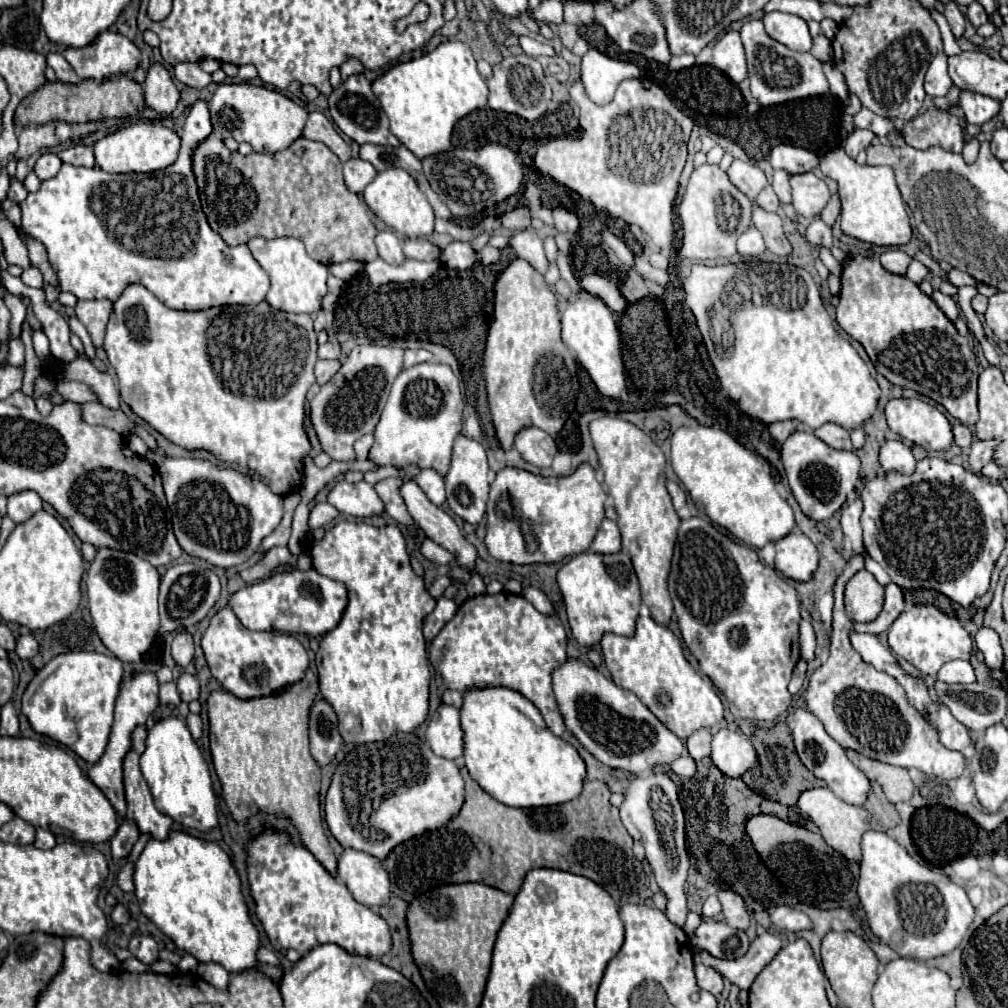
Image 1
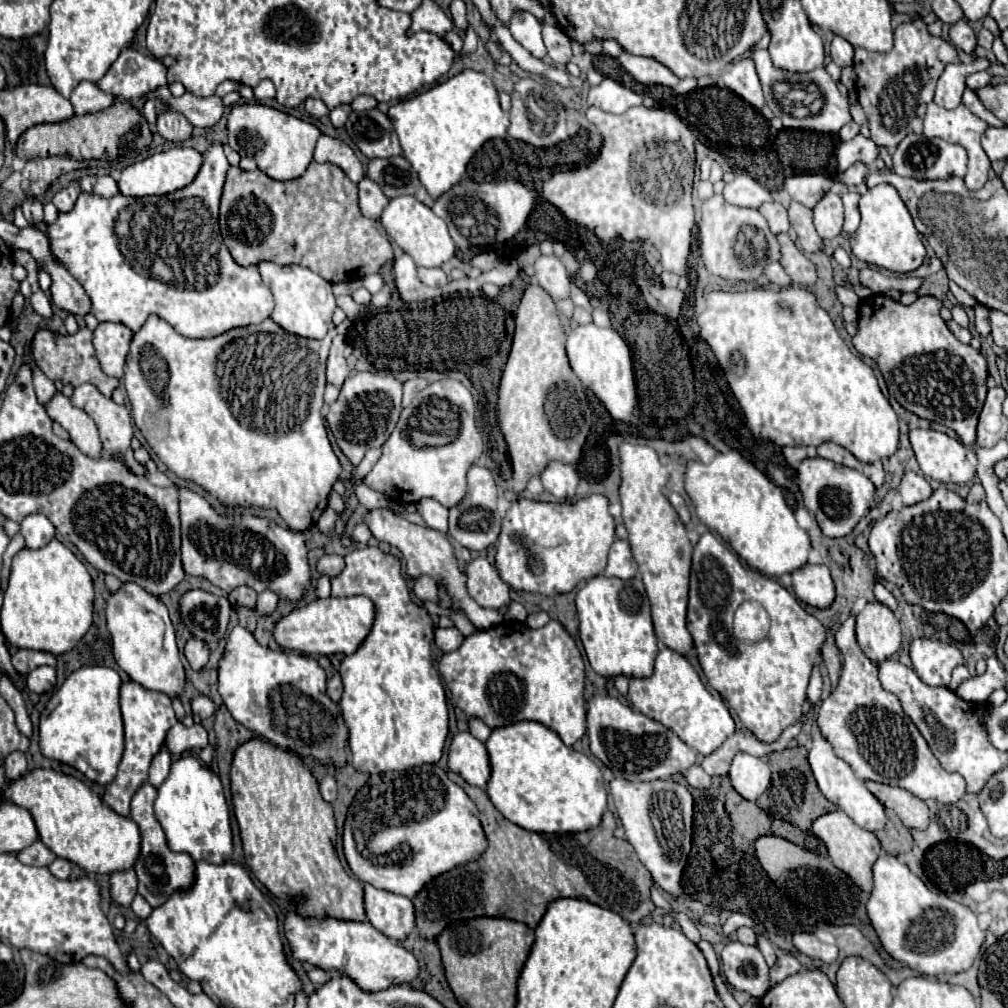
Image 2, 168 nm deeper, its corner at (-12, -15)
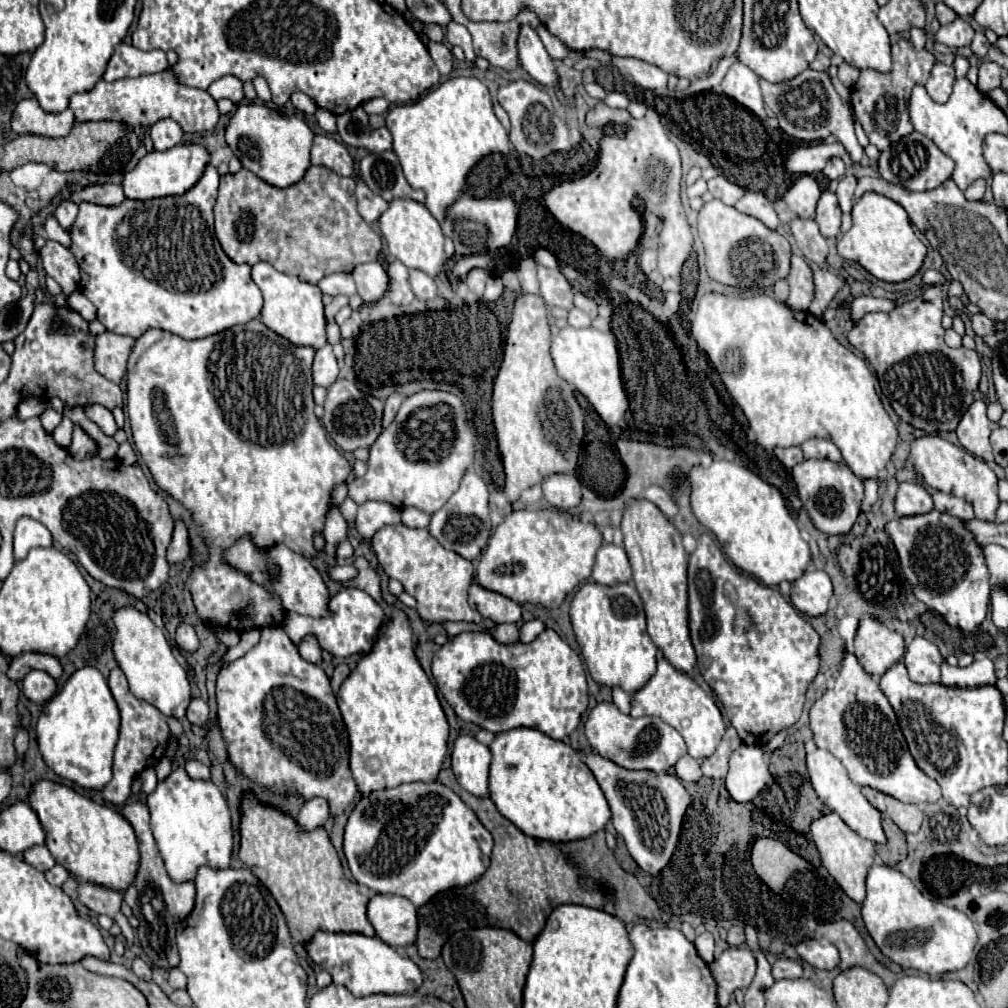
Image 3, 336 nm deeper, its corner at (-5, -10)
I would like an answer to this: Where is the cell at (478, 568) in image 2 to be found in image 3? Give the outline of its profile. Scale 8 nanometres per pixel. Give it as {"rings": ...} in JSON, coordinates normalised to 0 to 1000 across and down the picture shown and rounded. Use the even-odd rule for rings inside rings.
{"rings":[[[469,575],[465,581],[465,599],[479,613],[489,615],[491,619],[515,617],[517,615],[517,603],[513,597],[509,597],[507,593],[503,593],[495,587],[489,587],[489,585],[475,581],[473,575]]]}

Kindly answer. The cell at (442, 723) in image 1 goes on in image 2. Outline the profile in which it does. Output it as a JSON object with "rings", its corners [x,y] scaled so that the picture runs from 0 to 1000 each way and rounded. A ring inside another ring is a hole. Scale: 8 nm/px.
{"rings":[[[468,727],[450,729],[444,749],[444,763],[454,767],[462,777],[482,783],[482,777],[486,773],[482,739],[468,731]]]}

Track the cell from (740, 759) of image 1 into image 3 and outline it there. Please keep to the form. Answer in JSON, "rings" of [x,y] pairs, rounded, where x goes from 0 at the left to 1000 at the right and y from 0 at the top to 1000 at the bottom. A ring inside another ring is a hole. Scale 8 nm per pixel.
{"rings":[[[733,740],[723,752],[721,784],[729,796],[747,794],[765,772],[755,740]]]}

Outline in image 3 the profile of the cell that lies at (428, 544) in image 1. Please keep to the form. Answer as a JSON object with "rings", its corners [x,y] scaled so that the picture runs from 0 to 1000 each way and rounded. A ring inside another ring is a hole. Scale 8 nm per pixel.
{"rings":[[[372,496],[358,500],[352,514],[354,528],[364,536],[372,530],[372,526],[384,520],[396,520],[396,518],[398,518],[398,506],[394,502],[386,498],[372,498]]]}

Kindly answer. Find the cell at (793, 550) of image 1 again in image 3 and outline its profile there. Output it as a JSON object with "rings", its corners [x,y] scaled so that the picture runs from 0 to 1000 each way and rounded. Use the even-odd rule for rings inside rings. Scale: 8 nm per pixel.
{"rings":[[[803,563],[797,567],[795,573],[787,577],[785,597],[797,609],[814,611],[820,607],[824,589],[826,589],[826,581],[822,571],[816,565]]]}

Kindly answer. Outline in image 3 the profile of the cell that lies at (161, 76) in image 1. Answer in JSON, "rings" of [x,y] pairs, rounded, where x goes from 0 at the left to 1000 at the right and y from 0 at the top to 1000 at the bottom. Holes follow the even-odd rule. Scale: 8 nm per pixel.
{"rings":[[[162,117],[150,125],[150,139],[154,149],[168,149],[176,145],[180,137],[182,137],[180,125],[170,117]]]}

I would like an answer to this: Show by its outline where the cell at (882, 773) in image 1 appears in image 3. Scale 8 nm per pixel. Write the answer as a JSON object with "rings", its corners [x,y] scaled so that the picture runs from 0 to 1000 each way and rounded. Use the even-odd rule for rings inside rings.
{"rings":[[[862,780],[856,782],[858,792],[872,802],[874,806],[880,806],[880,810],[896,823],[896,825],[910,825],[916,815],[916,804],[910,798],[898,798],[882,788],[876,788],[872,784],[866,784]]]}

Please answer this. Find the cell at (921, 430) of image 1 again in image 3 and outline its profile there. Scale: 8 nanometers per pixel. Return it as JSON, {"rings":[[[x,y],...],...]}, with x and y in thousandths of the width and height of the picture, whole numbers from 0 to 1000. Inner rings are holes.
{"rings":[[[920,431],[920,433],[912,433],[912,435],[906,437],[904,456],[908,460],[908,466],[916,472],[916,476],[922,482],[926,482],[926,484],[930,484],[930,486],[934,486],[938,490],[959,494],[965,500],[967,512],[971,516],[983,518],[987,514],[987,506],[991,502],[989,472],[973,454],[963,452],[955,444],[943,440],[941,437],[930,433],[930,431]]]}

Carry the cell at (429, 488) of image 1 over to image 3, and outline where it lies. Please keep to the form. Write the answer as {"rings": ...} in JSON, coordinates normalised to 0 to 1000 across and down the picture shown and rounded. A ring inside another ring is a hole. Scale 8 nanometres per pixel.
{"rings":[[[410,502],[400,504],[400,520],[402,522],[424,524],[426,522],[426,516],[428,516],[428,510],[424,510],[424,508],[416,506],[416,504],[410,504]]]}

